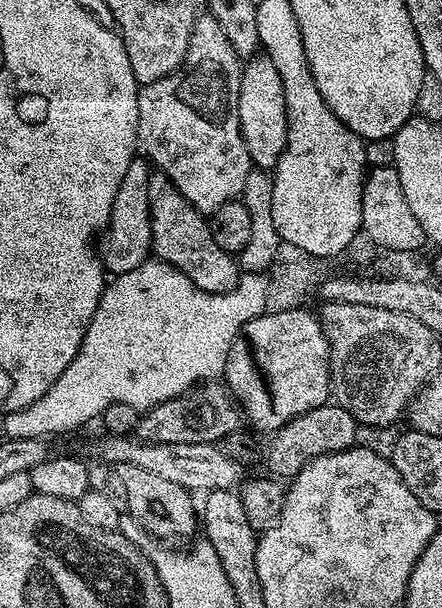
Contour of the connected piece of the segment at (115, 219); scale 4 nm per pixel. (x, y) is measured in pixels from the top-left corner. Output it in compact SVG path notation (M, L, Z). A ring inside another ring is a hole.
M135 157L131 165L127 165L127 173L123 173L123 181L115 193L115 201L111 205L109 223L100 236L99 258L106 270L114 276L135 269L150 258L151 248L155 242L151 233L151 217L149 216L149 177L151 167L141 157Z

